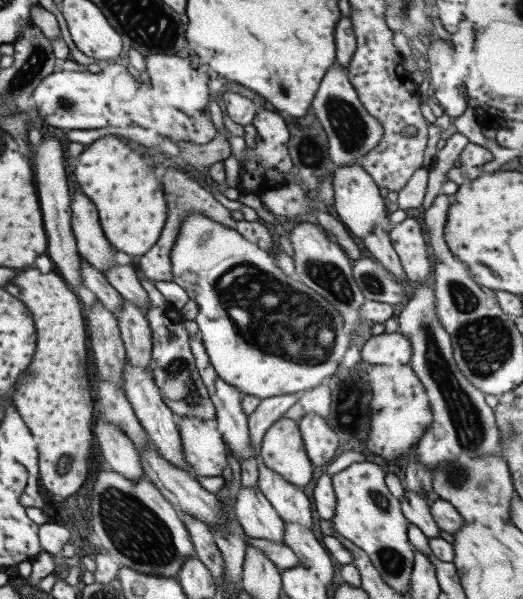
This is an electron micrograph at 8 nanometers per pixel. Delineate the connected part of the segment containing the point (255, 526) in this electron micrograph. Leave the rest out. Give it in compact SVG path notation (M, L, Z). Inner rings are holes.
M240 487L234 503L236 519L249 538L284 541L284 521L257 487Z

